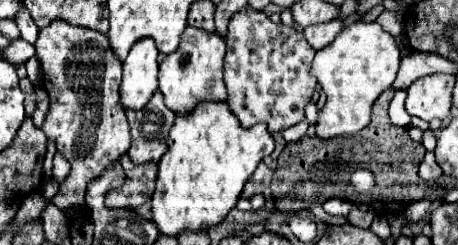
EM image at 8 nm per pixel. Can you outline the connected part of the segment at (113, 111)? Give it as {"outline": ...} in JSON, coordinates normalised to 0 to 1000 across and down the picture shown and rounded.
{"outline":[[[118,82],[105,114],[87,122],[79,229],[109,392],[109,449],[92,531],[153,661],[153,710],[131,751],[114,833],[131,857],[183,849],[192,743],[214,727],[240,669],[258,661],[284,604],[284,522],[271,441],[262,441],[258,416],[266,261],[236,196],[227,139],[197,131],[192,114],[157,114],[153,98],[131,98],[131,82]]]}

